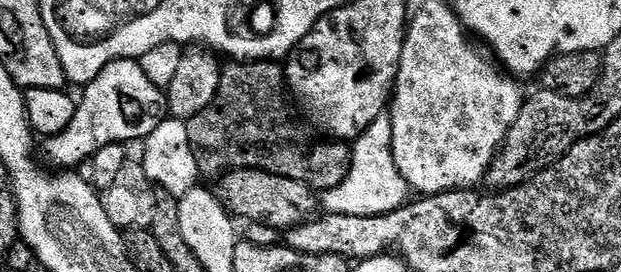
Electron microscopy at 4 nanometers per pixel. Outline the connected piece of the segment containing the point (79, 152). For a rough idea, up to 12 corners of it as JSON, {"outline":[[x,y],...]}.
{"outline":[[137,60],[84,85],[71,126],[44,141],[57,170],[149,136],[167,96]]}

